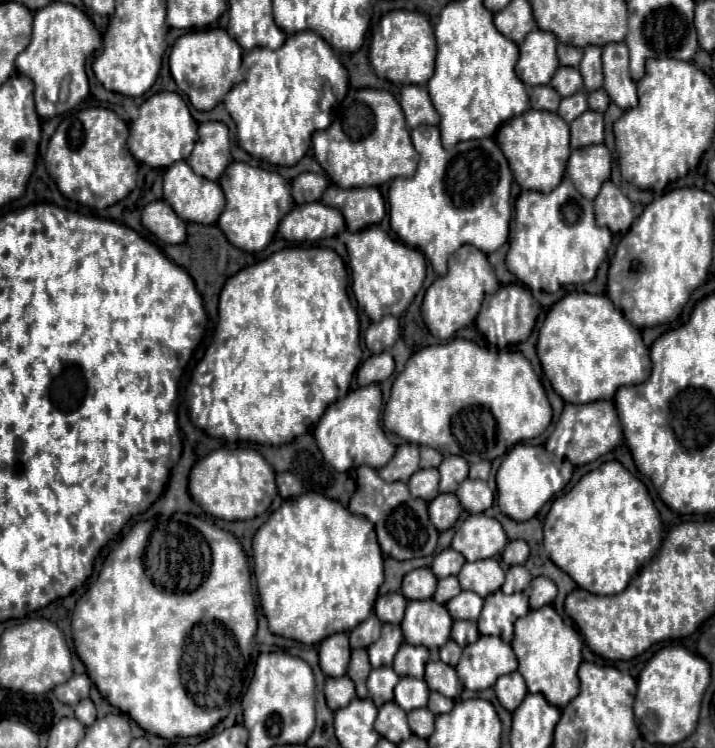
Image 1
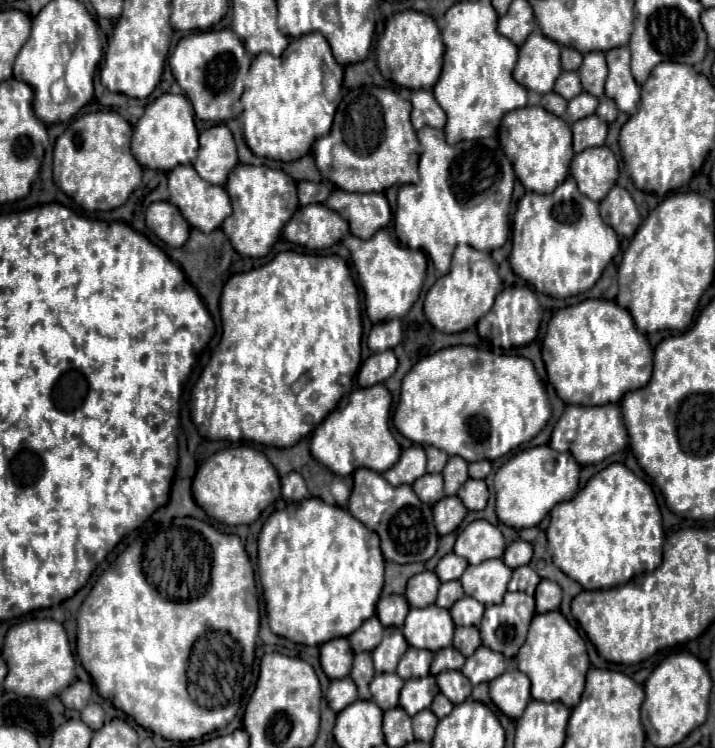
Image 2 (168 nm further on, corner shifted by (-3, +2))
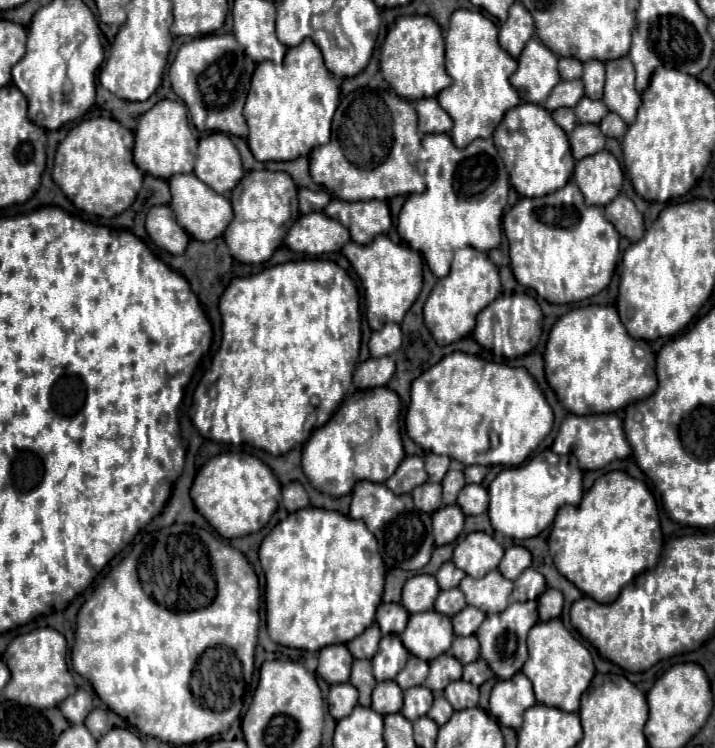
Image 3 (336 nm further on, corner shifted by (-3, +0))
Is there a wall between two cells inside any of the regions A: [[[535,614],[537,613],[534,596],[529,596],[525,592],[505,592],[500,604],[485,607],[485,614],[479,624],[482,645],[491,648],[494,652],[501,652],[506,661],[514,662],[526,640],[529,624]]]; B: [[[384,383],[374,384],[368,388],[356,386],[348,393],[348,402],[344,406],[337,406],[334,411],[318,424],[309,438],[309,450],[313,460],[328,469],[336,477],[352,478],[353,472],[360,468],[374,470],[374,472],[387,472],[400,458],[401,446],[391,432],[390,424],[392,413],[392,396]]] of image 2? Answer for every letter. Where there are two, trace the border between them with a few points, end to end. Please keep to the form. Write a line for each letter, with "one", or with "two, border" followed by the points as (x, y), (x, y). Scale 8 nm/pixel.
A: one
B: one

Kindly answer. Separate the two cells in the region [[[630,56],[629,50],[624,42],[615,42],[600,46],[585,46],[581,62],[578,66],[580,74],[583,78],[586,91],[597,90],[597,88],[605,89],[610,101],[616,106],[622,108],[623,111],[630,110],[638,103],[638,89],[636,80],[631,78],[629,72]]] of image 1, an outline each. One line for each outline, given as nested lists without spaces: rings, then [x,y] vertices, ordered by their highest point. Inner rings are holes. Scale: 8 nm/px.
[[[624,42],[609,43],[602,47],[602,88],[610,101],[623,111],[630,110],[638,103],[636,80],[631,78],[629,65],[629,50]]]
[[[585,46],[581,62],[578,66],[583,78],[586,91],[603,87],[604,74],[602,72],[602,47]]]

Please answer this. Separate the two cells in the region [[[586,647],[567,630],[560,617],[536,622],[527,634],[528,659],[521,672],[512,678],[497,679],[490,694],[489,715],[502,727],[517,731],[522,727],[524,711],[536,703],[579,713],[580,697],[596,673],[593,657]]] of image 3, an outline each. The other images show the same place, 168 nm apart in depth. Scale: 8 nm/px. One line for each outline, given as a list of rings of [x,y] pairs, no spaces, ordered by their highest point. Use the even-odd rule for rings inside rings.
[[[559,618],[539,621],[528,631],[528,659],[521,668],[530,679],[537,703],[564,712],[579,713],[580,697],[587,690],[596,670],[591,652],[581,639],[576,639]]]
[[[522,671],[507,680],[497,679],[489,700],[489,715],[514,731],[522,727],[524,711],[537,703],[532,682]]]

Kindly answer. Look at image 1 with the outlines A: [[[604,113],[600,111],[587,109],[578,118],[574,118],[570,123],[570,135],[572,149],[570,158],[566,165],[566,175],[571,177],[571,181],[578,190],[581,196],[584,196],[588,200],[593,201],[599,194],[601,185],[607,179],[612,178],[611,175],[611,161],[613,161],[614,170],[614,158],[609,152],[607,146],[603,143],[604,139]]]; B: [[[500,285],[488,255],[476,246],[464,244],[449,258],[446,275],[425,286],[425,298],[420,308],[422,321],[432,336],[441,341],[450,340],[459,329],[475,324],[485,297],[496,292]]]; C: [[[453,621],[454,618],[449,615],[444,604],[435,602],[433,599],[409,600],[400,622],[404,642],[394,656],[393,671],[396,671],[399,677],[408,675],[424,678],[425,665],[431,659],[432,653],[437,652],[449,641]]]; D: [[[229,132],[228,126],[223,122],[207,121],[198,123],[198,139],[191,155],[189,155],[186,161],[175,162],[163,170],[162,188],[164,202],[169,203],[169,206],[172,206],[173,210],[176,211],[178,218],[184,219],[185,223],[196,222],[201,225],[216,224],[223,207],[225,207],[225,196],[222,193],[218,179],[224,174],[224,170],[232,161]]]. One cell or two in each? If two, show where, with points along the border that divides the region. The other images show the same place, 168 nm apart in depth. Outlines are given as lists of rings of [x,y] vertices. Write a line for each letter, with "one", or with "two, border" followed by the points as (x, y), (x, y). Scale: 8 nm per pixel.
A: two, border (602, 143), (584, 145), (572, 149)
B: one
C: two, border (404, 642), (408, 641), (414, 645), (423, 645), (431, 653)
D: two, border (186, 160), (194, 171), (212, 181), (217, 181)

